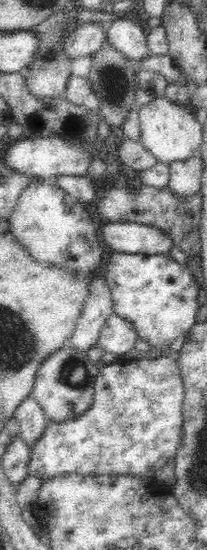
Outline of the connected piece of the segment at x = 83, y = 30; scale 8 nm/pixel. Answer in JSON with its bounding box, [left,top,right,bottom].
[62,22,108,62]

